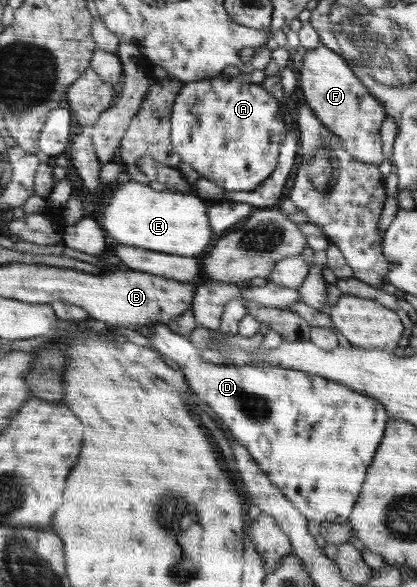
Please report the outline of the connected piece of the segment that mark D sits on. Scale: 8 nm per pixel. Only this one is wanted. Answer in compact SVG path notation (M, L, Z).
M150 323L152 349L168 356L180 366L190 389L205 401L242 446L248 449L258 467L272 484L294 503L307 518L323 523L348 522L354 504L362 492L366 470L372 464L378 445L384 437L386 408L378 400L356 391L345 383L309 371L272 364L217 365L205 361L190 338L170 330L166 323Z

